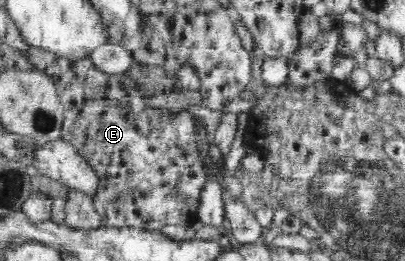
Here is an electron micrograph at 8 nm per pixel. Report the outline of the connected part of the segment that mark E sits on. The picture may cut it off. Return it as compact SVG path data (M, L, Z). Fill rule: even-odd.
M31 48L28 51L26 57L34 67L40 72L46 73L55 84L57 88L61 103L64 107L64 121L62 122L62 133L61 139L65 142L71 143L73 148L77 151L80 157L86 162L86 165L95 170L96 177L98 178L99 184L96 193L91 196L93 205L95 206L96 212L100 215L102 225L107 228L141 228L144 230L156 230L161 231L162 227L166 225L184 225L189 226L198 220L197 203L200 197L201 191L203 190L204 184L206 183L207 173L210 173L209 167L204 164L203 155L198 149L198 127L195 123L195 118L188 112L182 111L181 113L172 113L167 108L153 108L148 105L144 100L143 92L141 92L134 81L129 77L119 77L117 75L109 75L105 72L99 72L95 69L95 64L90 58L80 60L70 60L61 56L57 57L57 54L53 54L49 51L43 51L39 48Z

